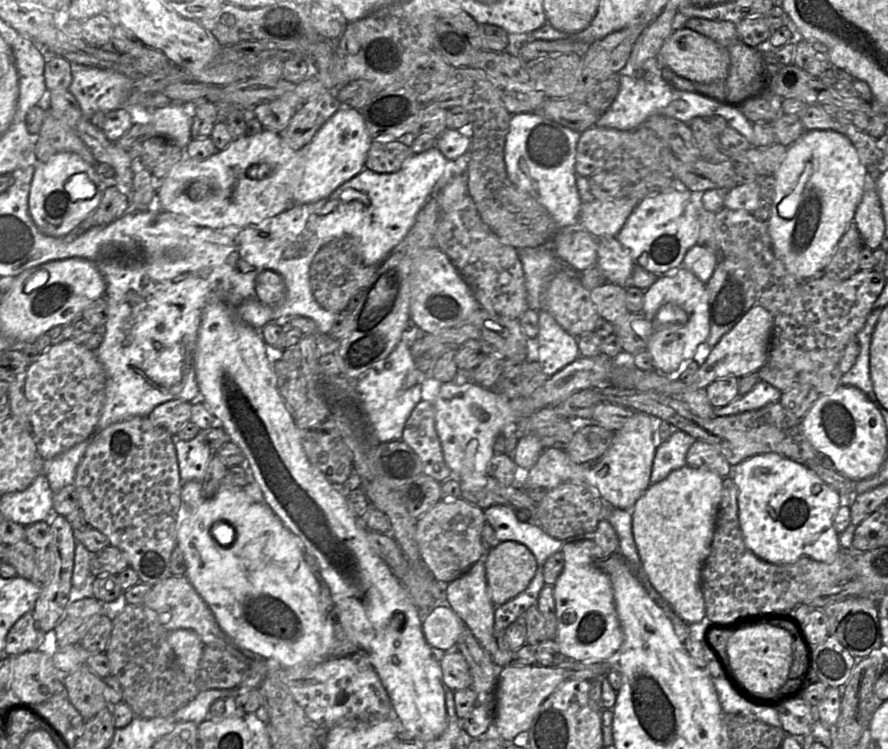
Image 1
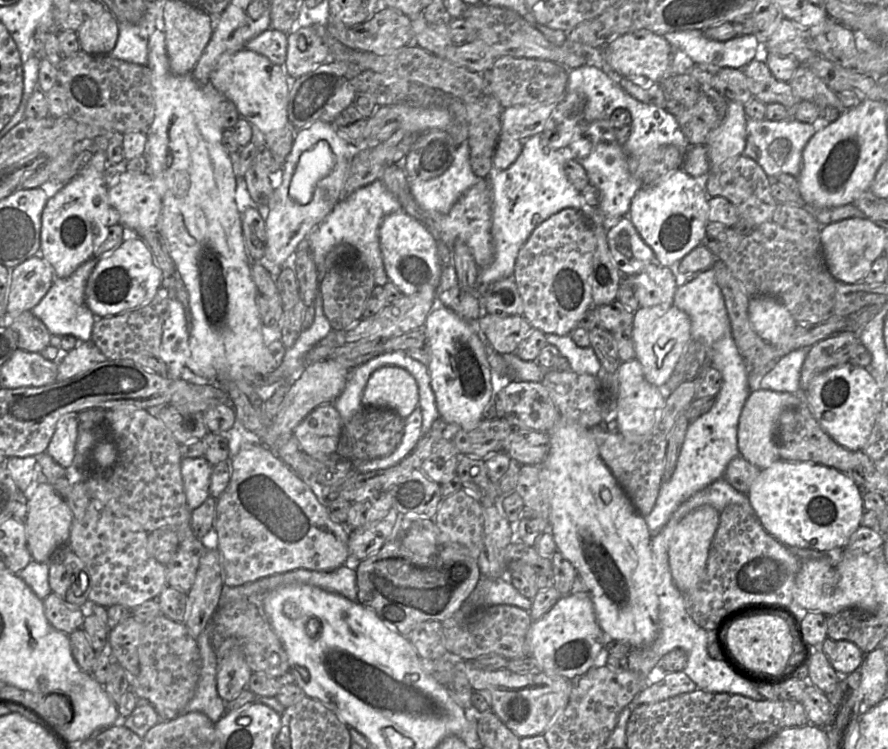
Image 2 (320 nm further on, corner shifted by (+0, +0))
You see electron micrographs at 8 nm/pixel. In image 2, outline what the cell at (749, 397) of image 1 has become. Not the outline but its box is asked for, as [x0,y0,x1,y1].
[760,347,811,394]

